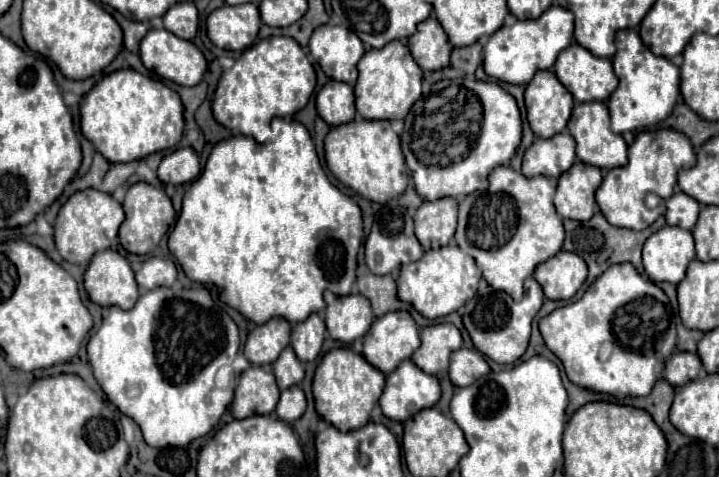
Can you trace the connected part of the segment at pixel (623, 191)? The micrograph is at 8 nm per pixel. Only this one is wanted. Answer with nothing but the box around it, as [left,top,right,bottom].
[595,129,695,231]

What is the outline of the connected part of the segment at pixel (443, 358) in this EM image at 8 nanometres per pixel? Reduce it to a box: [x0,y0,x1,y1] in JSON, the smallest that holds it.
[411,323,461,375]

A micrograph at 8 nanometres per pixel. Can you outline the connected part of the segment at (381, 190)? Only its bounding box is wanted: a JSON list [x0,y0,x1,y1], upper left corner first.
[325,119,409,203]

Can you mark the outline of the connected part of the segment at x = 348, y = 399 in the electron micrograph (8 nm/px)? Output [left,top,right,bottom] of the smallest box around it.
[313,347,385,431]

